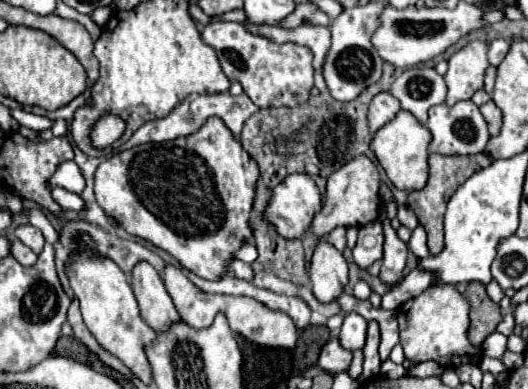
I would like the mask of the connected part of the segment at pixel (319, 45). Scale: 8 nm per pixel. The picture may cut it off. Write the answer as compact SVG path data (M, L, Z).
M242 22L242 26L248 32L270 38L278 44L296 42L296 44L308 46L314 54L314 68L320 70L324 64L324 56L328 52L328 44L330 44L330 28L328 26L302 24L298 28L280 28L280 26L258 26L258 24L250 24L250 22Z

